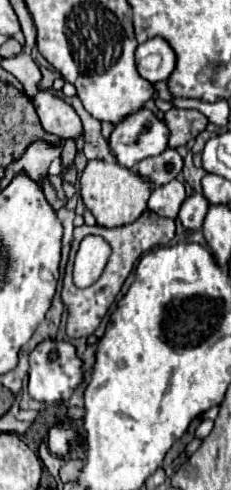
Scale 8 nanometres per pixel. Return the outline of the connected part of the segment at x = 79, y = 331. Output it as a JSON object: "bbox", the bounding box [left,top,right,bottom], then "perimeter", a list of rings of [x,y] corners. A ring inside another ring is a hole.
{"bbox":[61,211,175,339],"perimeter":[[[145,211],[135,223],[129,223],[129,225],[123,225],[123,227],[115,227],[115,229],[107,229],[107,227],[87,227],[87,225],[81,225],[81,227],[75,227],[75,241],[71,245],[71,255],[69,255],[69,263],[67,263],[67,271],[65,271],[65,279],[63,279],[63,291],[61,291],[61,297],[63,297],[63,303],[67,305],[67,311],[69,311],[69,317],[67,317],[67,335],[69,339],[77,339],[77,337],[89,337],[101,323],[101,319],[107,315],[109,307],[113,305],[115,297],[119,295],[127,275],[133,271],[137,259],[149,251],[151,247],[155,245],[167,245],[175,235],[175,223],[171,219],[163,219],[159,217],[157,213],[153,211]],[[87,235],[99,235],[103,237],[109,245],[111,245],[111,257],[101,273],[101,277],[87,289],[79,289],[75,287],[73,283],[73,259],[75,259],[75,253],[79,249],[79,243],[83,237]]]}

